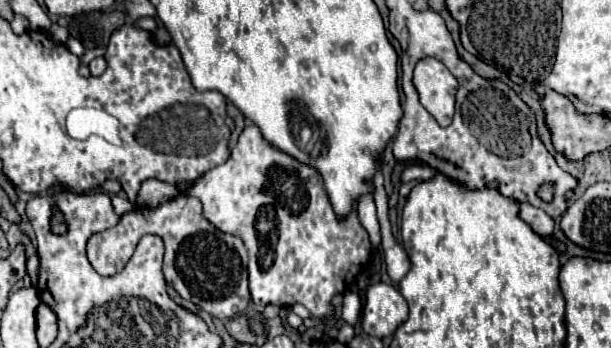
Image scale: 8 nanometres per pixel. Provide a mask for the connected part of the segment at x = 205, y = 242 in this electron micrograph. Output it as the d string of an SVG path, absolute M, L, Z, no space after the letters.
M184 193L156 209L136 207L128 215L122 215L116 227L92 235L88 239L90 265L100 275L114 275L122 271L124 263L128 263L138 239L144 233L160 235L164 239L164 277L184 299L200 305L206 313L218 319L230 319L248 307L248 255L244 243L234 235L218 231L202 215L200 199Z

